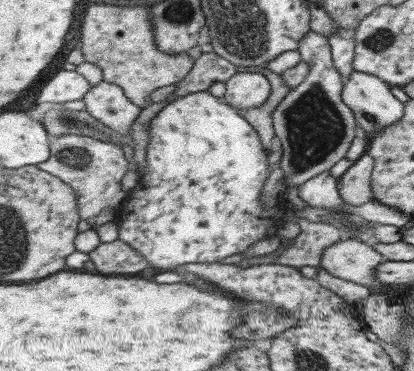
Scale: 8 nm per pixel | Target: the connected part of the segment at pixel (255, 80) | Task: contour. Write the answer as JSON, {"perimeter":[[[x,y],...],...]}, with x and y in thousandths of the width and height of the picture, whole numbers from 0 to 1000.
{"perimeter":[[[570,194],[541,232],[539,261],[568,294],[626,291],[655,256],[655,221],[623,194]]]}

